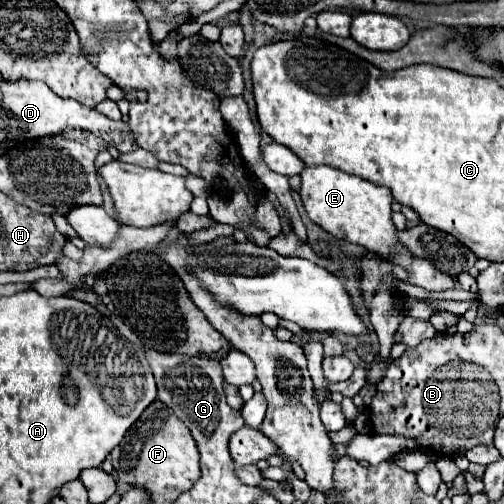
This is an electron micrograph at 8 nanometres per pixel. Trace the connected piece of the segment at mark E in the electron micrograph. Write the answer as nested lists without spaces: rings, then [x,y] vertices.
[[[328,165],[304,167],[300,177],[300,197],[308,217],[314,223],[318,223],[322,229],[326,229],[338,239],[360,245],[404,269],[410,269],[414,255],[398,239],[398,231],[392,223],[392,193],[388,187],[374,185],[370,181],[364,181]]]

